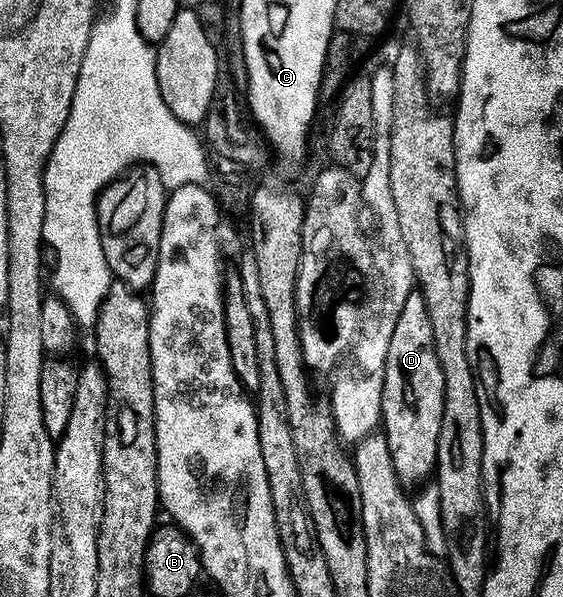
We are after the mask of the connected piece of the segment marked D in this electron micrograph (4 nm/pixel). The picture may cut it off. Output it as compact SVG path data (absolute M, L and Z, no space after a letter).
M413 288L410 296L406 296L406 304L402 304L398 321L394 323L390 348L386 348L380 409L382 433L388 445L392 468L405 488L419 487L425 481L423 478L427 474L429 477L436 469L443 403L442 364L438 364L434 331L430 328L430 312L426 310L426 300L419 289Z

